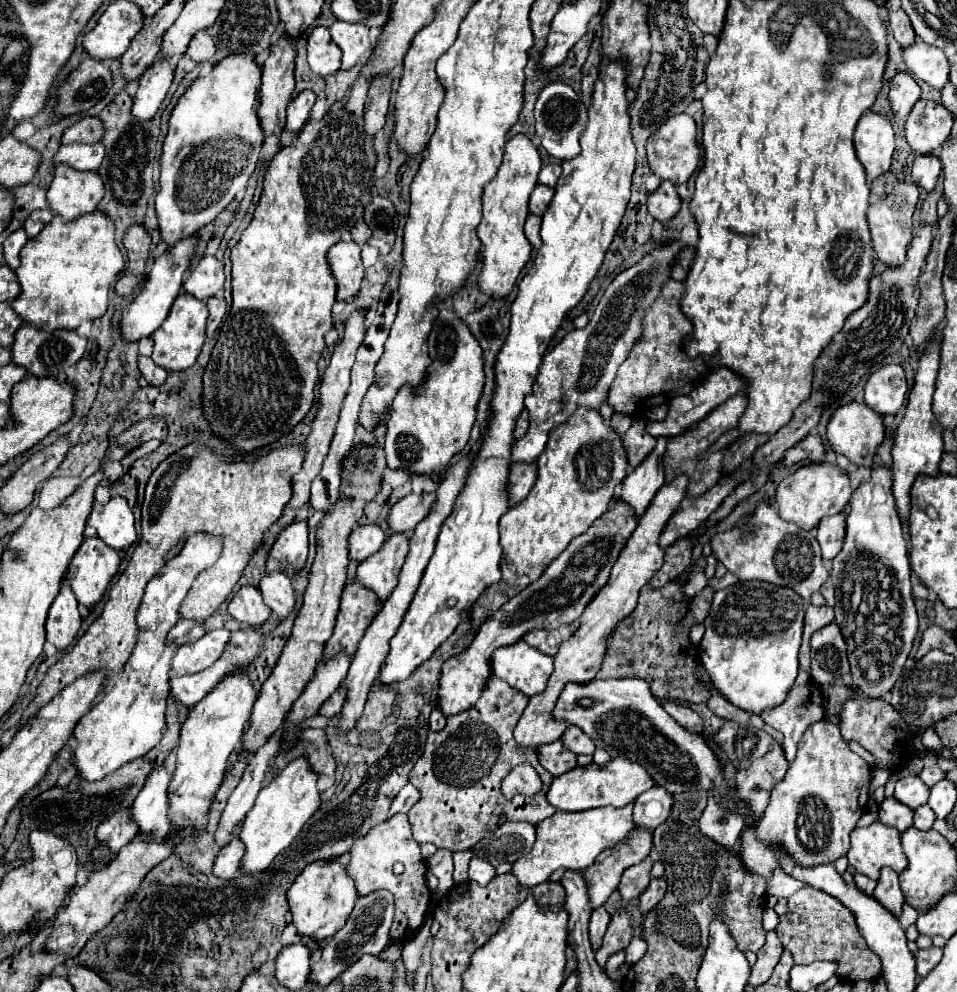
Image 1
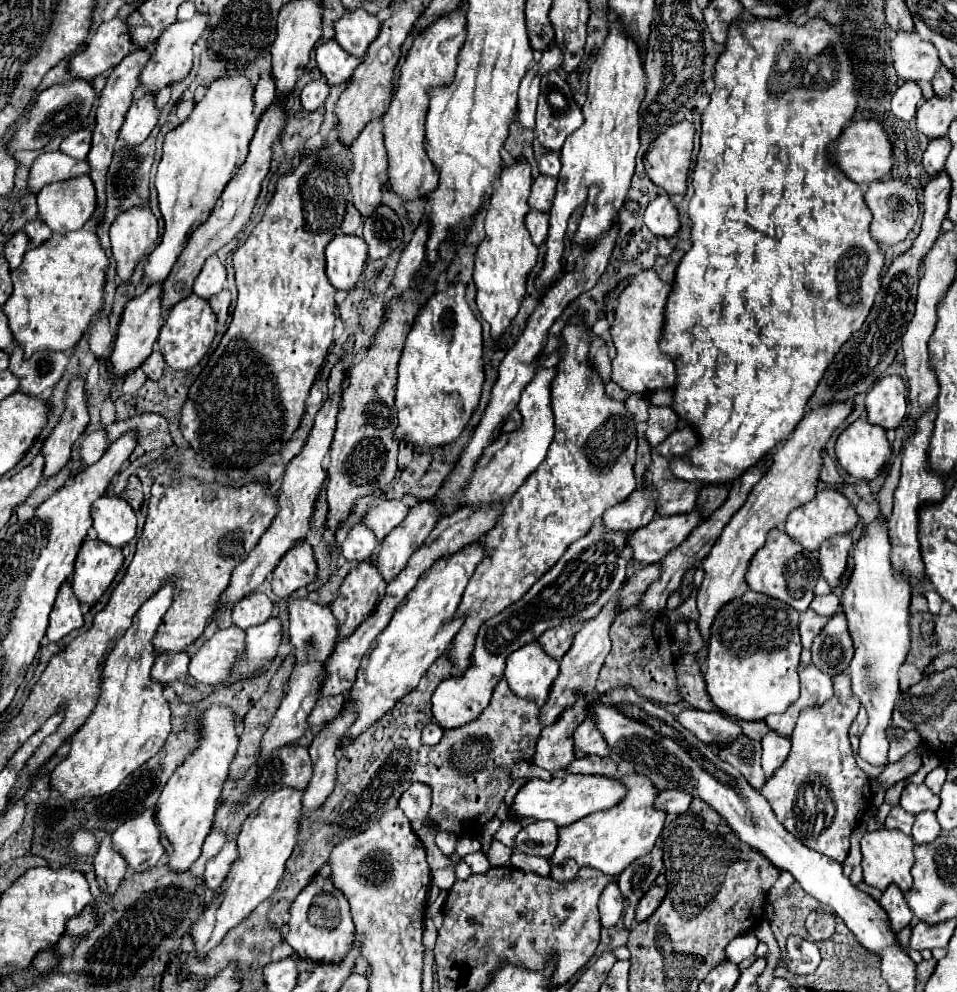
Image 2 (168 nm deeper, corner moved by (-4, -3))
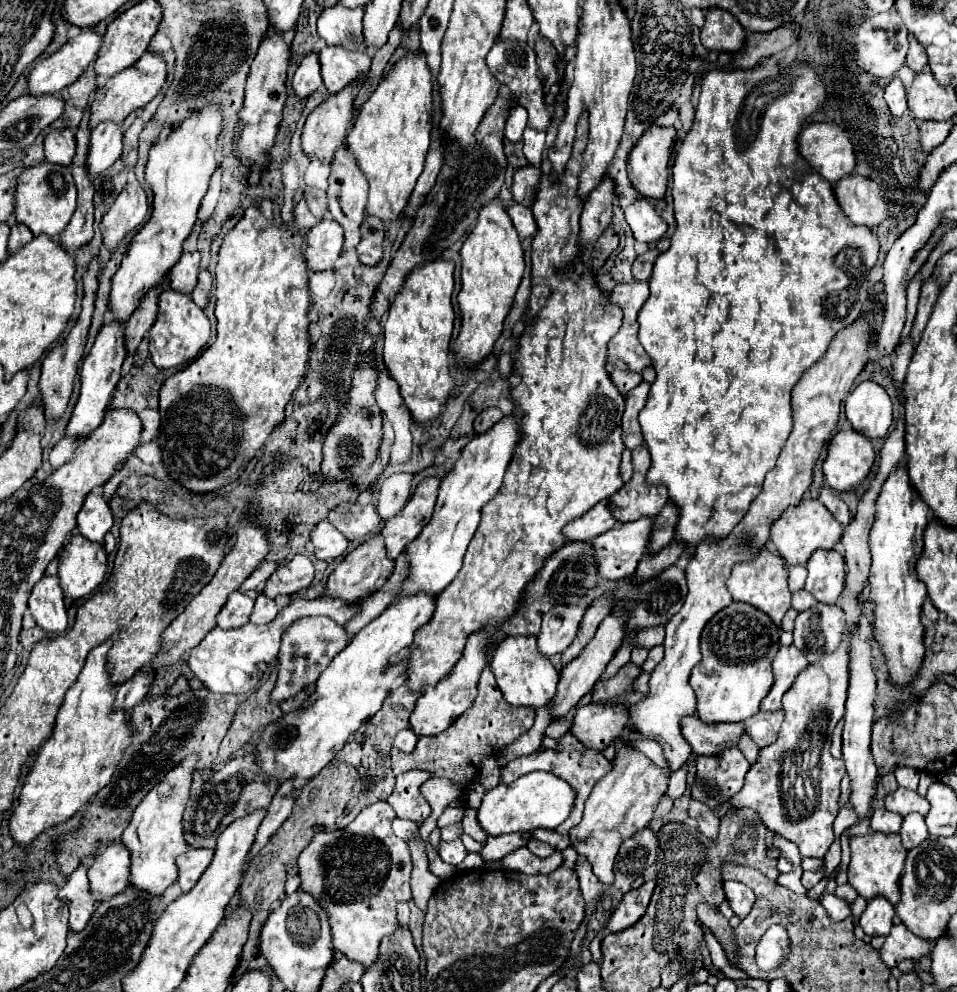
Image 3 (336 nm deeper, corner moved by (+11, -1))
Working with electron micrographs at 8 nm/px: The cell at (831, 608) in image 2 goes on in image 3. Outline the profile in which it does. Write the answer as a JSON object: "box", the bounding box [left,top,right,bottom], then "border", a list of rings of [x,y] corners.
{"box":[792,590,818,612],"border":[[[800,590],[800,592],[792,594],[792,596],[794,596],[792,598],[792,608],[796,608],[798,612],[804,612],[804,610],[808,610],[808,608],[818,604],[818,600],[810,592],[806,592],[806,590]]]}

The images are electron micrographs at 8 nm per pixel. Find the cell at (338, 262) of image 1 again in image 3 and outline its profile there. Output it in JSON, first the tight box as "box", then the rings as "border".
{"box":[306,220,344,272],"border":[[[322,220],[306,234],[306,264],[310,272],[334,270],[334,264],[344,246],[344,232],[334,220]]]}

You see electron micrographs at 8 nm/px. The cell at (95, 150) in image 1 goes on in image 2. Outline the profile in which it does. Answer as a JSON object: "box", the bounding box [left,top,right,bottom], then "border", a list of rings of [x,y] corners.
{"box":[27,150,89,194],"border":[[[59,150],[45,152],[33,162],[33,166],[29,170],[27,190],[31,194],[37,194],[47,184],[61,182],[61,180],[73,178],[77,174],[87,174],[87,172],[89,172],[89,164],[83,160],[69,158],[67,154],[61,154]]]}

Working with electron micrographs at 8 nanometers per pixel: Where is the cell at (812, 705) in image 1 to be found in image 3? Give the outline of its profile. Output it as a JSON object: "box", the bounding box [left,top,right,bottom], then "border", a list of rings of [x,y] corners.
{"box":[760,644,808,712],"border":[[[794,644],[780,646],[780,650],[772,662],[772,668],[774,668],[774,686],[772,686],[768,698],[764,698],[760,704],[762,712],[778,712],[782,708],[782,704],[780,704],[782,696],[792,688],[798,674],[808,668],[808,660],[804,658],[804,654],[800,654],[800,650]]]}

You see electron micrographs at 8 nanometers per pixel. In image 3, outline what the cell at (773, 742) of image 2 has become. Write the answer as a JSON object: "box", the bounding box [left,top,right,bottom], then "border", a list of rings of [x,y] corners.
{"box":[744,712,784,750],"border":[[[758,712],[756,716],[744,720],[746,734],[756,742],[756,746],[762,750],[764,746],[772,744],[778,736],[780,724],[784,720],[784,712],[772,712],[772,714],[762,714]]]}

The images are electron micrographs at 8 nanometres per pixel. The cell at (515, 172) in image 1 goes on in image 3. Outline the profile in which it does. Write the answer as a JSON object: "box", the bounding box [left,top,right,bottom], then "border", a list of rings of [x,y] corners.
{"box":[456,198,524,364],"border":[[[494,198],[478,210],[476,224],[464,240],[460,258],[462,292],[458,294],[458,306],[462,312],[462,328],[456,340],[456,352],[468,364],[476,364],[492,352],[492,346],[502,332],[504,318],[510,312],[514,294],[524,274],[524,252],[520,238],[500,198]]]}

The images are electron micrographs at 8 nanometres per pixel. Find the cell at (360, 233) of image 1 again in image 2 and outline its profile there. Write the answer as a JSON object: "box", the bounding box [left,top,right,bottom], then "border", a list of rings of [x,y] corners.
{"box":[341,202,363,234],"border":[[[347,202],[347,216],[345,216],[343,222],[341,222],[341,232],[343,232],[343,234],[355,234],[357,228],[361,226],[361,222],[363,222],[363,218],[361,218],[361,214],[357,212],[357,208],[355,208],[351,202]]]}

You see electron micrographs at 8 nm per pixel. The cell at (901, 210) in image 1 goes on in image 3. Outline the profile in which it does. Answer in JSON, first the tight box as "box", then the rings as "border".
{"box":[834,174,892,230],"border":[[[852,174],[836,182],[834,192],[840,208],[856,226],[872,230],[892,216],[890,202],[882,196],[882,184],[876,180]]]}

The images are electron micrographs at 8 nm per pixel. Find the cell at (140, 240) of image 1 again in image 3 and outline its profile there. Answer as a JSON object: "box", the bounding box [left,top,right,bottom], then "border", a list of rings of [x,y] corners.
{"box":[100,182,148,252],"border":[[[138,182],[128,184],[112,208],[100,220],[100,232],[104,238],[104,246],[114,252],[116,246],[134,230],[138,230],[146,222],[148,202],[146,192]]]}

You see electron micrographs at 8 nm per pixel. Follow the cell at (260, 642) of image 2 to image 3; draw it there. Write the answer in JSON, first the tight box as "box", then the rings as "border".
{"box":[250,594,278,624],"border":[[[260,594],[256,598],[256,606],[254,606],[254,612],[250,616],[250,622],[252,624],[270,624],[276,618],[276,614],[278,614],[276,602]]]}

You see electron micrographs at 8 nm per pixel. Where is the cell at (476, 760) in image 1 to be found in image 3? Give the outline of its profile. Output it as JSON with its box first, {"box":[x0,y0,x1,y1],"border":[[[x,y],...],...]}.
{"box":[392,668,536,784],"border":[[[486,668],[478,682],[478,696],[468,712],[464,712],[450,728],[440,732],[438,736],[422,736],[416,744],[416,748],[406,754],[398,748],[392,750],[392,768],[394,774],[404,774],[408,770],[424,770],[432,778],[448,778],[458,784],[462,782],[476,782],[480,776],[482,760],[496,756],[498,750],[504,750],[508,744],[512,744],[520,734],[528,732],[534,724],[536,710],[532,706],[510,706],[490,668]]]}

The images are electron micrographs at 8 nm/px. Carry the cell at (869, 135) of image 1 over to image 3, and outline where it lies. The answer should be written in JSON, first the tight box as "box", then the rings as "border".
{"box":[800,124,856,184],"border":[[[808,124],[800,134],[800,154],[832,184],[854,174],[856,168],[854,146],[838,124]]]}

